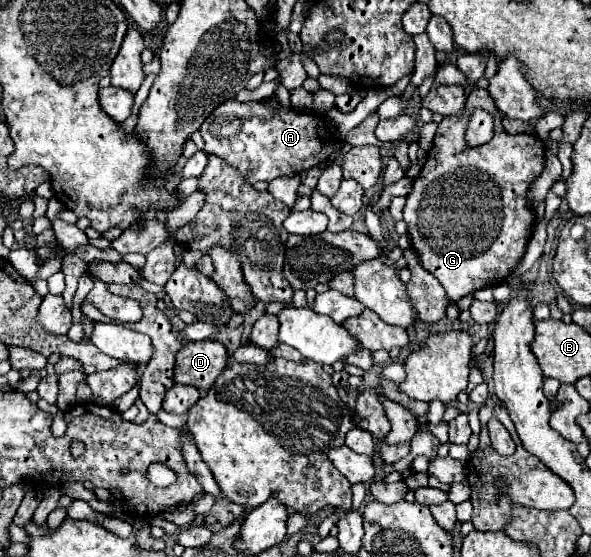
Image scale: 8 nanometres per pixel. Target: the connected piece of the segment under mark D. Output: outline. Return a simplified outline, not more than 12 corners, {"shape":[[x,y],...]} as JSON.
{"shape":[[213,340],[187,342],[175,382],[207,392],[227,366]]}

